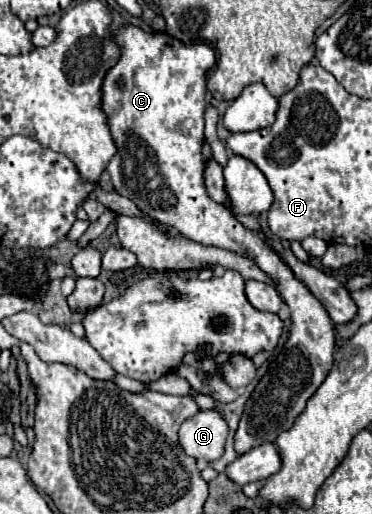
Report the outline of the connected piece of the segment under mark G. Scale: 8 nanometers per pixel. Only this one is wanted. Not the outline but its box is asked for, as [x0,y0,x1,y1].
[180,410,228,462]

